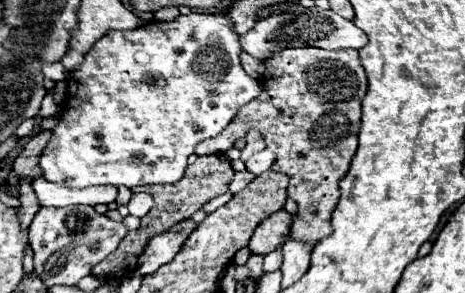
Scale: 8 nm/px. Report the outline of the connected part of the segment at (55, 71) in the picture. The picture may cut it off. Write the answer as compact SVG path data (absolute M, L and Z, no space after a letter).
M55 62L55 64L43 64L43 74L45 74L45 78L49 78L53 82L67 80L67 76L69 76L69 72L59 62Z

